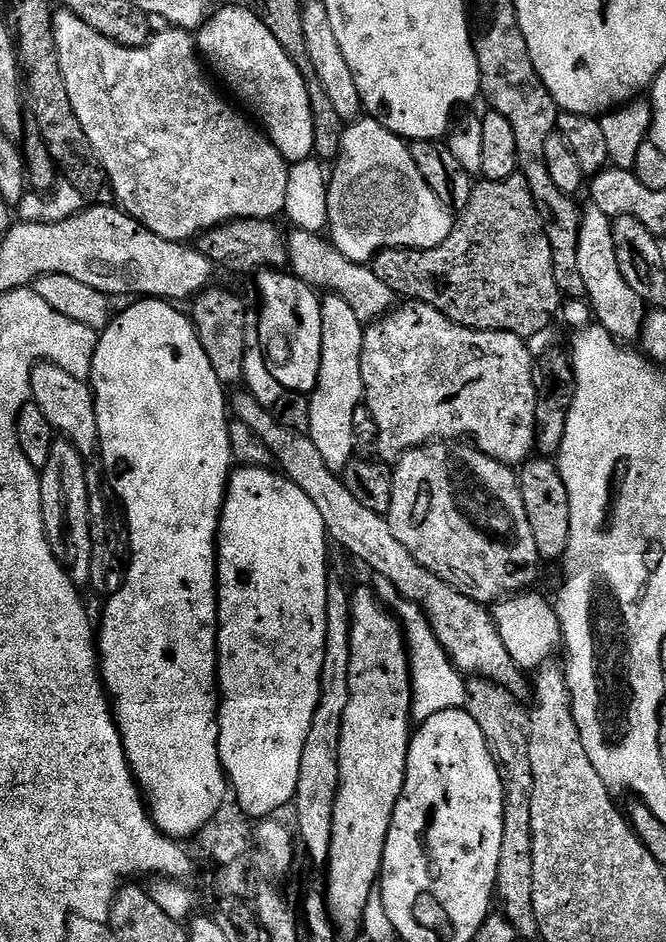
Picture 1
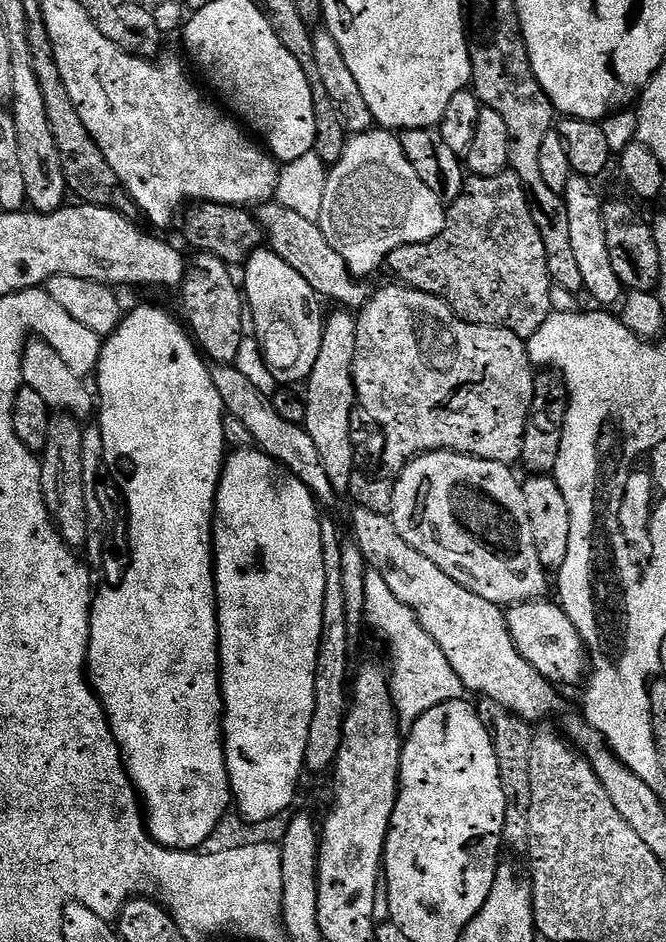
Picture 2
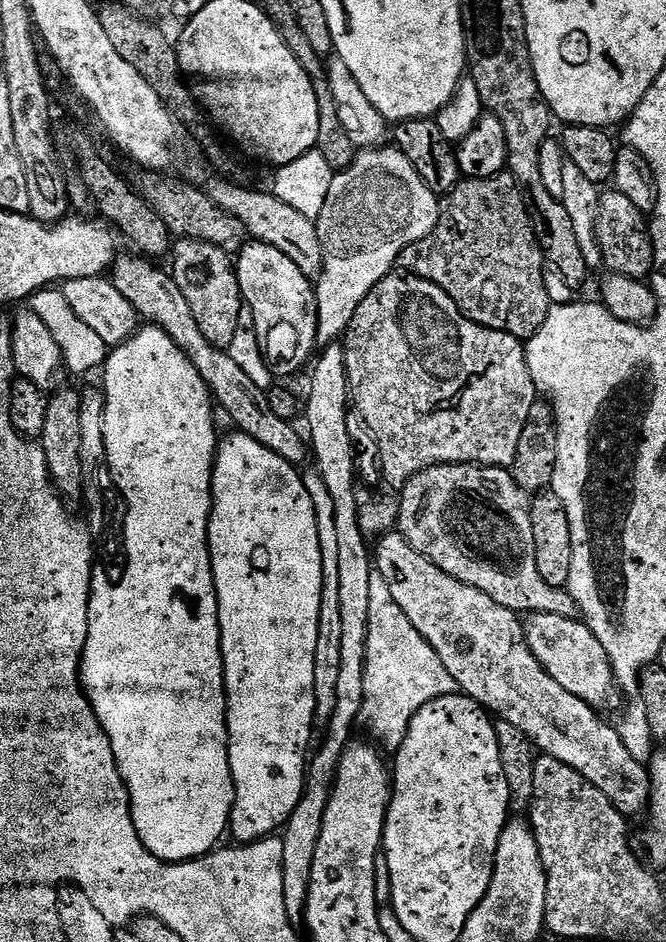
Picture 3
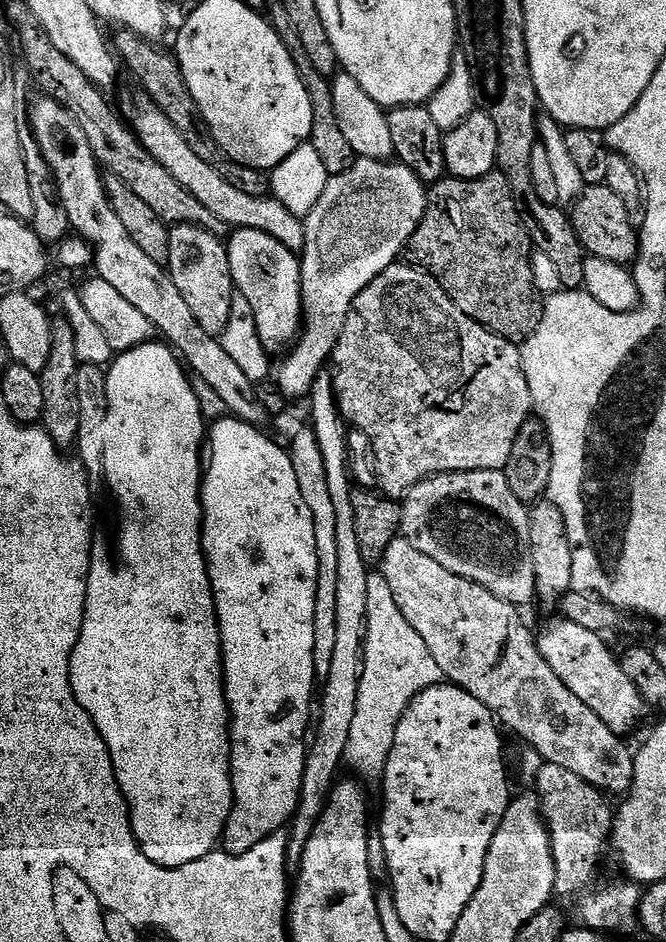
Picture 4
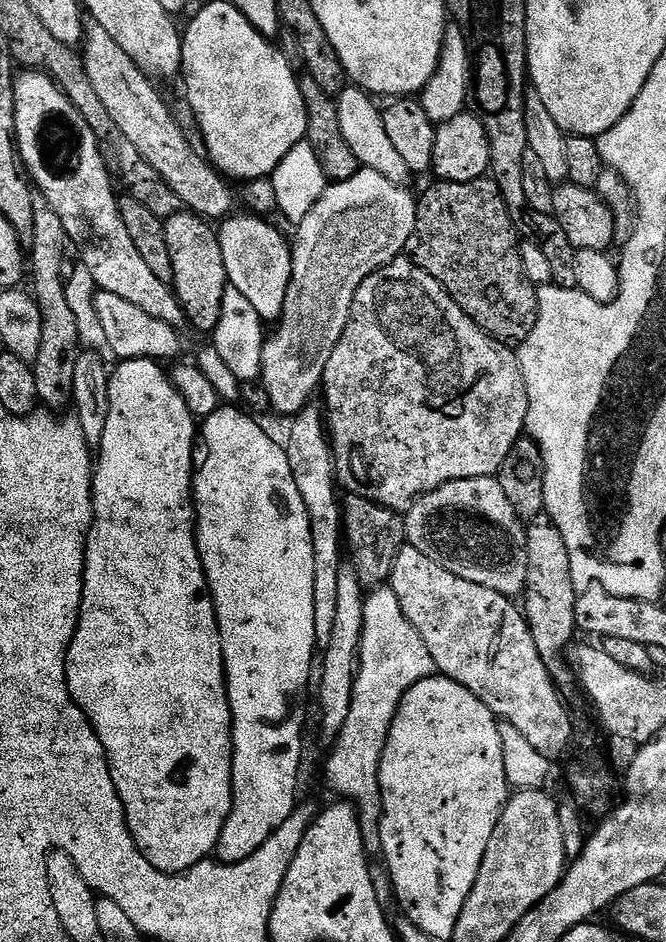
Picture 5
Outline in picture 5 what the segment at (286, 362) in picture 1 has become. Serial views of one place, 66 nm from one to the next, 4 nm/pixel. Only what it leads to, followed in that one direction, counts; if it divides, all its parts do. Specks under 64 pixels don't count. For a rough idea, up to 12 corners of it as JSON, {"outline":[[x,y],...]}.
{"outline":[[272,222],[218,228],[228,283],[261,320],[282,314],[292,250]]}

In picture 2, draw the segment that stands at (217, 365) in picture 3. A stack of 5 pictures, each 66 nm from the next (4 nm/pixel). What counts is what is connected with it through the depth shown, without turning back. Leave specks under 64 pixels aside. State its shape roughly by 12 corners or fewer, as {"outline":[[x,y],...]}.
{"outline":[[235,366],[213,367],[225,413],[255,447],[307,486],[338,500],[306,429],[280,418]]}

